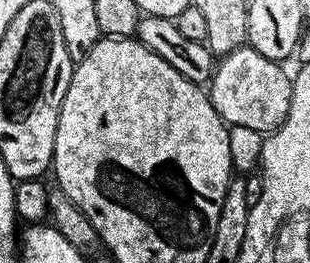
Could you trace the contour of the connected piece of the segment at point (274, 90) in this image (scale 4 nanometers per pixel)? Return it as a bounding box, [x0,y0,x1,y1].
[210,44,292,136]

